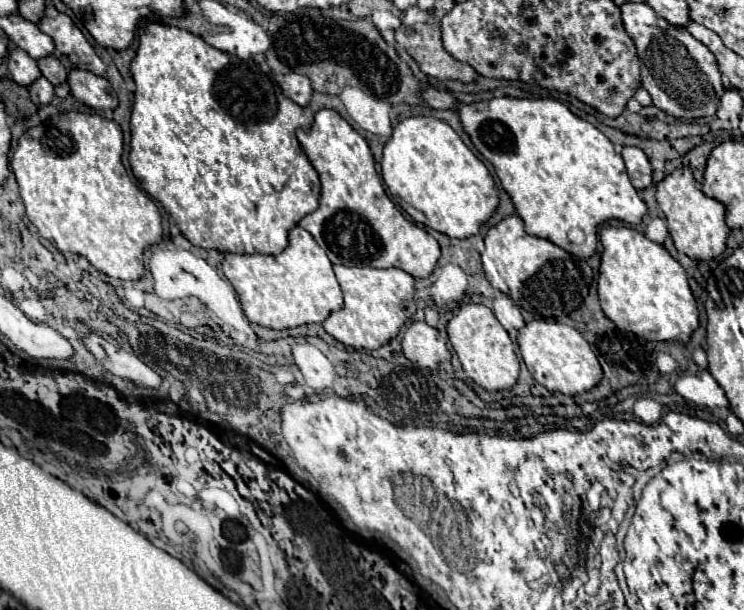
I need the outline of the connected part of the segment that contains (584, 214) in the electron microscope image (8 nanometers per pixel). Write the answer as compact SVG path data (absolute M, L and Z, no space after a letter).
M429 87L423 99L433 109L457 111L463 131L469 135L477 151L495 167L495 173L509 193L519 217L525 221L529 235L547 239L577 259L587 259L597 249L597 227L609 219L637 225L647 213L647 205L629 181L621 155L613 143L591 123L575 117L563 103L555 99L517 99L493 97L489 101L461 103L449 91Z

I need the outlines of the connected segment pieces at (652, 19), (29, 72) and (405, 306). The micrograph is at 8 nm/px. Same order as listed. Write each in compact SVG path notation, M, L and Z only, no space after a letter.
M647 3L621 5L621 17L627 33L637 45L643 87L649 91L653 105L679 119L713 117L725 93L713 53L693 39L685 27L671 25L659 17Z
M13 47L9 51L9 57L7 57L7 65L9 65L9 71L11 71L11 77L15 83L19 85L25 85L29 87L39 75L39 67L37 67L37 61L33 57L29 57L23 49L19 47Z
M333 265L337 281L343 289L343 307L333 311L323 327L337 341L355 347L373 351L393 339L407 319L415 315L415 279L401 269L375 269L375 267L345 267Z

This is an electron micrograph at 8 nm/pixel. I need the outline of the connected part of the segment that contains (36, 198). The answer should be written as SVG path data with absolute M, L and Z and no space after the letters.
M69 111L69 113L55 115L55 117L47 119L47 121L43 121L41 125L31 127L31 129L25 131L25 135L19 137L19 145L17 145L17 149L13 151L13 155L11 155L11 169L13 169L15 179L17 179L17 183L19 183L19 191L21 191L21 198L25 209L27 209L27 217L29 217L29 221L37 227L37 231L39 231L41 237L45 237L47 241L55 243L55 247L57 247L61 253L71 251L71 253L77 253L77 255L87 257L89 263L91 263L97 271L101 271L101 273L105 273L105 275L109 275L109 277L125 279L125 281L135 281L135 279L139 279L139 277L143 275L143 271L145 271L145 269L143 269L143 251L145 251L145 247L151 245L151 243L161 241L163 227L161 227L161 213L159 213L157 205L153 203L153 199L151 199L149 195L145 195L145 193L133 183L133 179L129 177L127 169L125 169L123 163L121 163L121 153L123 153L123 133L121 133L121 127L119 127L115 121L105 119L105 117L97 115L97 113L77 113L77 111Z

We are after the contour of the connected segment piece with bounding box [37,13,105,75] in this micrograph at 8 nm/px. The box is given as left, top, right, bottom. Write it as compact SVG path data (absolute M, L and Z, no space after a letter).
M59 13L57 17L43 17L37 27L49 35L55 43L53 55L65 65L65 69L87 69L95 75L105 73L103 61L93 51L81 29L71 21L69 15Z

